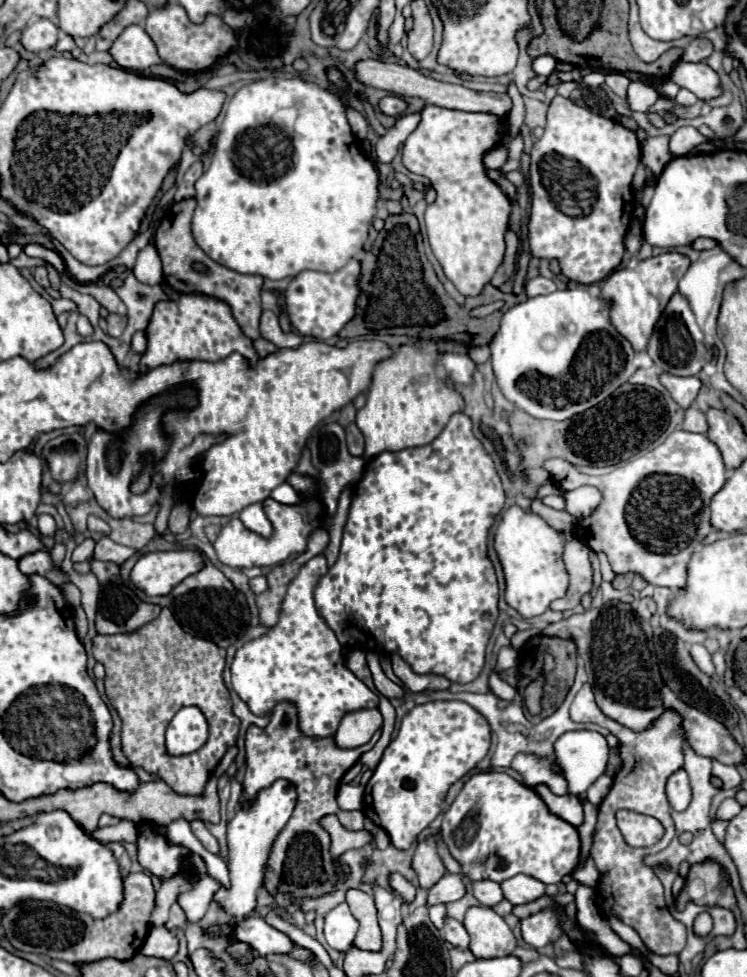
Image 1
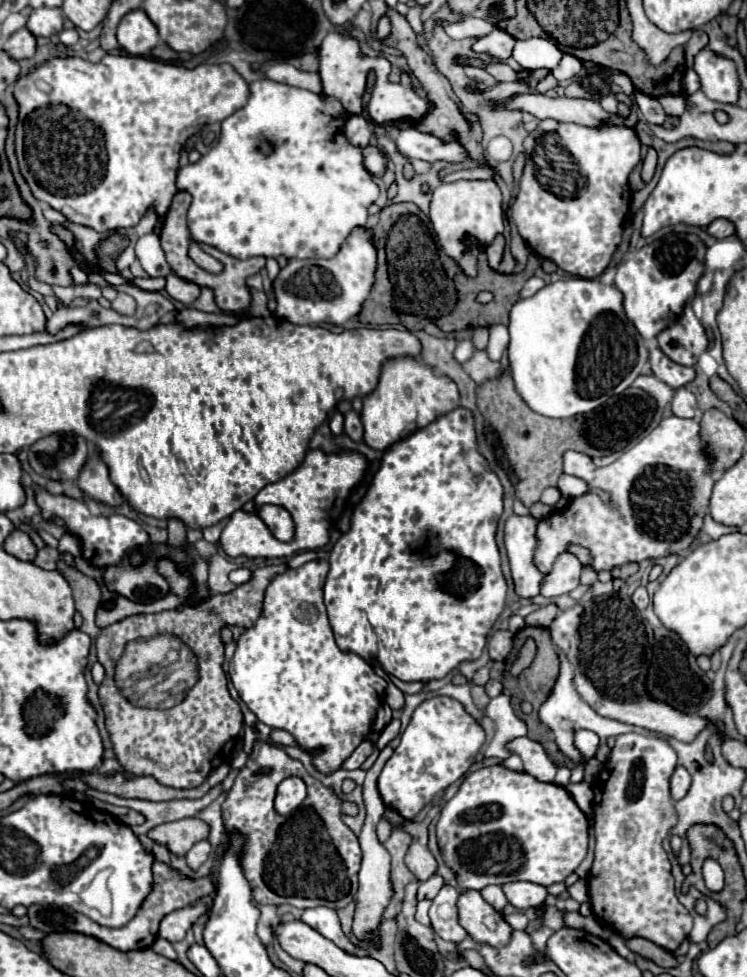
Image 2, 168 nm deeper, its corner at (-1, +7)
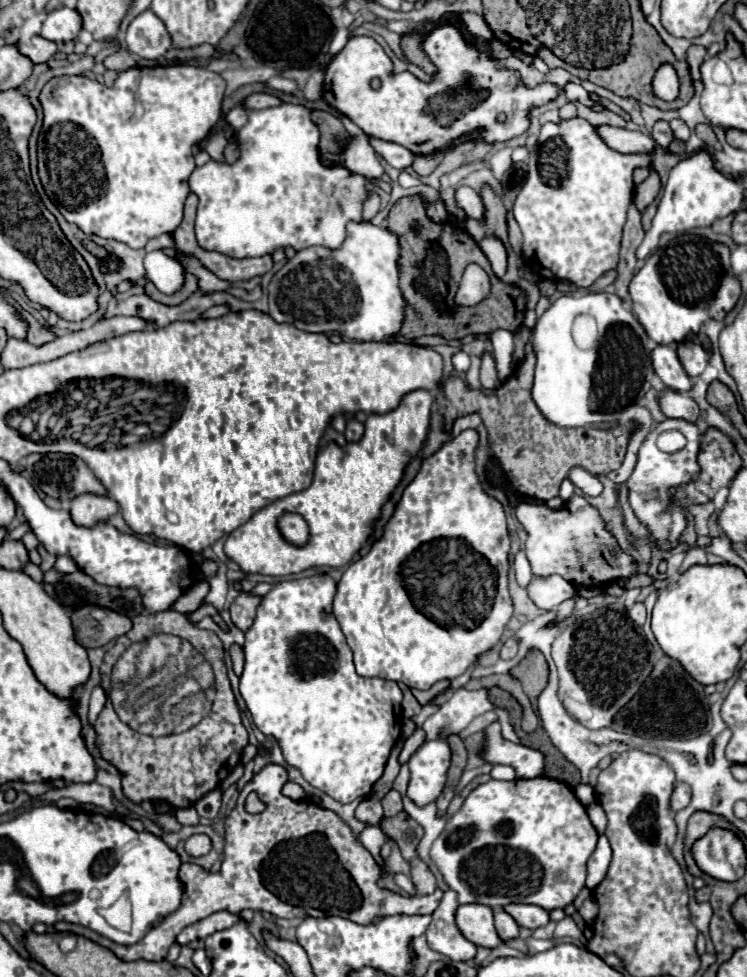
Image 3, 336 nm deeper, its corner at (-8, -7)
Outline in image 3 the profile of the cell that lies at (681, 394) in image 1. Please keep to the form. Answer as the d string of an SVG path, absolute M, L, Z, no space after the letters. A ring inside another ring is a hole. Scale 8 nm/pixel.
M658 344L652 350L652 366L668 388L676 392L688 392L692 388L690 376L684 372L684 366L680 364L676 350L672 346Z

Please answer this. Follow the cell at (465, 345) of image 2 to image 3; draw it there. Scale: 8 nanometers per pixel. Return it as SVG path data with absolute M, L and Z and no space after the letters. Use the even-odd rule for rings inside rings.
M456 352L454 356L452 356L452 366L454 366L454 370L456 372L466 372L468 370L468 366L470 366L470 356L466 354L466 352Z

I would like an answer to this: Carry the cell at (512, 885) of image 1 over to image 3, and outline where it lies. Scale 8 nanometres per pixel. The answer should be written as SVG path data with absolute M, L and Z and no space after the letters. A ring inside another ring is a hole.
M508 904L502 910L508 912L516 920L518 926L524 926L530 930L536 930L536 928L546 926L550 922L548 912L540 906L534 906L534 904Z

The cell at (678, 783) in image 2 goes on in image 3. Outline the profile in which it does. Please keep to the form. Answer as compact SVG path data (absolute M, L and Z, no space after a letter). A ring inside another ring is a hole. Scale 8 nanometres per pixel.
M676 784L674 792L672 792L672 798L670 798L670 808L674 812L682 810L688 806L688 800L690 800L690 788L688 784Z

